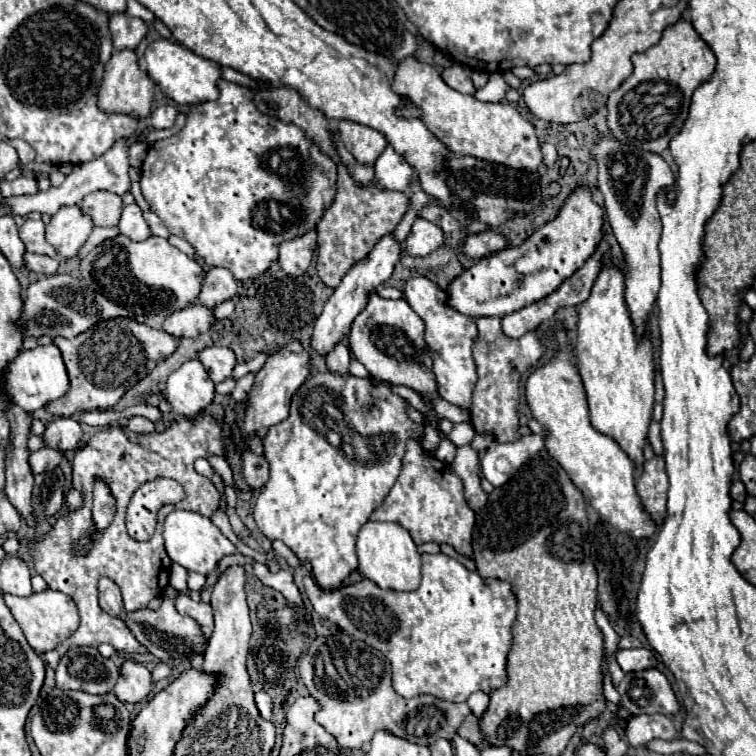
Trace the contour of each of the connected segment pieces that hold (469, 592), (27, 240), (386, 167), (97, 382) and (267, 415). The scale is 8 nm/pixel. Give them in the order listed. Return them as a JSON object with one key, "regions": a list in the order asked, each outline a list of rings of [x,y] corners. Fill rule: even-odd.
{"regions":[[[[443,553],[423,555],[423,581],[415,591],[381,589],[371,579],[341,589],[321,589],[309,575],[303,579],[305,593],[313,609],[339,627],[347,635],[365,641],[369,647],[381,651],[393,665],[393,687],[401,697],[433,695],[445,701],[465,701],[471,693],[493,693],[507,683],[507,655],[511,649],[511,625],[515,613],[515,593],[509,581],[495,577],[481,577],[477,571],[469,571],[457,559]]],[[[27,219],[23,223],[23,227],[19,229],[19,237],[25,243],[27,251],[31,251],[31,253],[41,253],[41,255],[49,255],[49,257],[57,255],[55,247],[49,245],[45,239],[45,223],[41,219]]],[[[387,147],[375,163],[375,185],[385,191],[407,191],[413,175],[413,167],[391,147]]],[[[115,317],[109,321],[99,321],[85,333],[65,339],[55,337],[53,343],[61,349],[65,367],[71,379],[71,391],[47,405],[47,411],[57,417],[71,417],[73,413],[83,411],[107,411],[119,403],[131,383],[137,385],[143,379],[143,373],[155,369],[155,365],[179,347],[179,337],[169,335],[163,329],[153,329],[147,323],[139,323],[133,317]]],[[[291,341],[277,353],[273,353],[263,369],[255,377],[255,385],[249,393],[249,405],[247,405],[247,415],[241,423],[241,431],[245,437],[259,435],[265,437],[267,427],[281,423],[289,415],[289,403],[293,393],[303,385],[303,381],[309,377],[309,351],[301,345],[301,341]]]]}

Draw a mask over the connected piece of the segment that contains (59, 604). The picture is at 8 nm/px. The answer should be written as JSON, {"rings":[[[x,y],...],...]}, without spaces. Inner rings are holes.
{"rings":[[[47,589],[43,593],[33,593],[29,597],[15,597],[15,595],[3,595],[7,607],[11,609],[15,621],[21,625],[27,643],[37,651],[37,653],[47,653],[57,649],[69,635],[73,635],[79,627],[79,611],[73,599],[65,593]]]}

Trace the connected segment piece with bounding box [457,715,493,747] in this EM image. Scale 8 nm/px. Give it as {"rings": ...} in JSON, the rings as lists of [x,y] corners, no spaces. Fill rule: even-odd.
{"rings":[[[467,715],[467,719],[461,723],[461,727],[459,727],[457,733],[459,733],[463,739],[471,741],[473,745],[477,745],[477,747],[493,747],[491,743],[485,741],[485,737],[483,737],[483,733],[481,733],[481,729],[479,729],[479,721],[475,719],[475,715]]]}

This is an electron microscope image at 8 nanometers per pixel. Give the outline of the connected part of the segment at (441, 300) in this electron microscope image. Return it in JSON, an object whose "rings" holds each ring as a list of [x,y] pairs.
{"rings":[[[415,277],[407,281],[405,287],[405,299],[411,305],[411,309],[425,321],[425,341],[433,355],[433,367],[439,383],[439,395],[443,399],[451,401],[453,405],[461,407],[463,411],[471,409],[471,393],[477,381],[475,373],[475,361],[471,355],[471,343],[477,335],[475,319],[469,315],[463,315],[447,305],[447,295],[443,289],[435,287],[427,277]]]}

